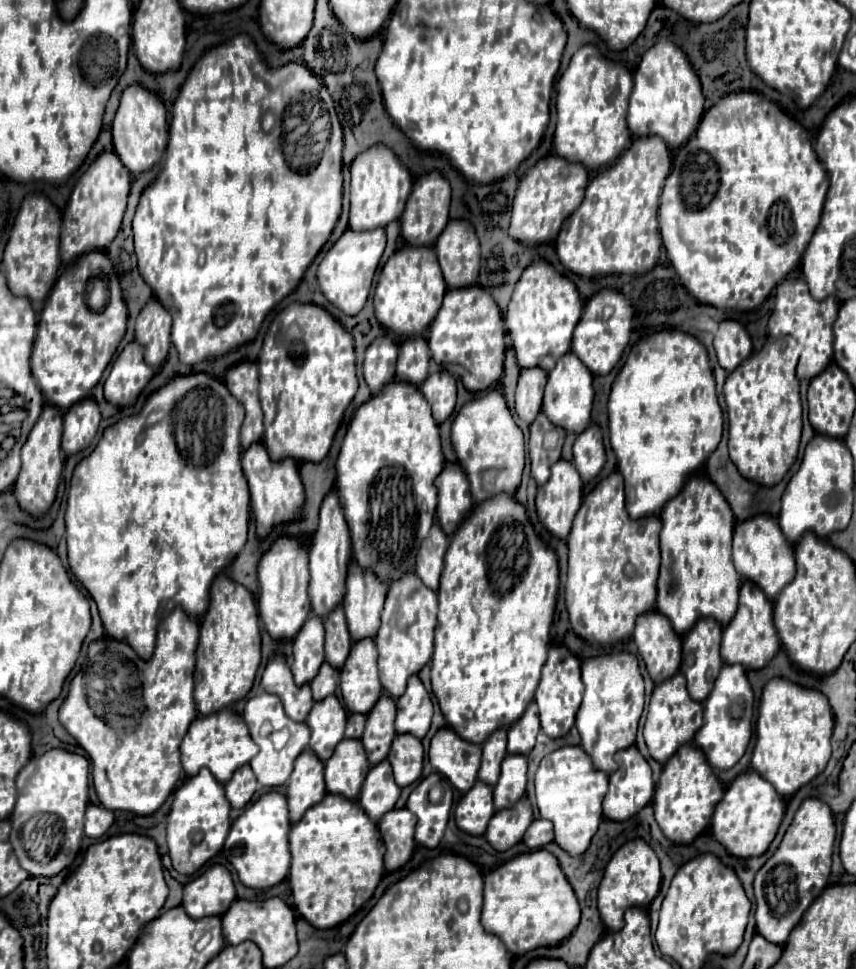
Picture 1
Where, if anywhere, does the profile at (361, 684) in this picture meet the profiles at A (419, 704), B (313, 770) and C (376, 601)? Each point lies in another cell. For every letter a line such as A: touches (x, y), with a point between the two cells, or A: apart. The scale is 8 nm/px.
A: apart
B: apart
C: touches (363, 639)

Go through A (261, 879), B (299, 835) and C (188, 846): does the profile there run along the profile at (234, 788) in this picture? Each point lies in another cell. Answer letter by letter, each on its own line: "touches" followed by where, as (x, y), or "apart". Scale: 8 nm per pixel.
A: touches (249, 804)
B: apart
C: touches (226, 796)

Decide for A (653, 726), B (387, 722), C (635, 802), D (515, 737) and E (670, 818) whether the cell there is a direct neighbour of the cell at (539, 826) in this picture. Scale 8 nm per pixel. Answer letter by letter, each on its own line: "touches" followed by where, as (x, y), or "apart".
A: apart
B: apart
C: apart
D: apart
E: apart

